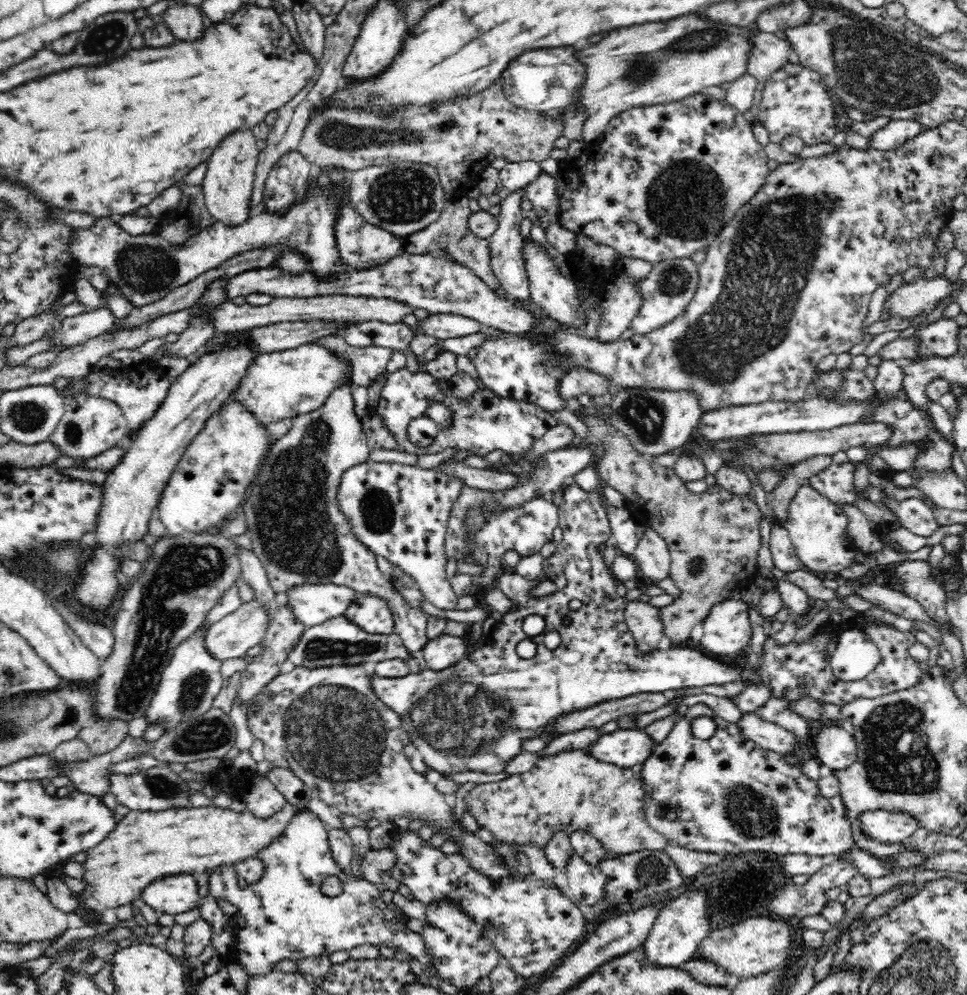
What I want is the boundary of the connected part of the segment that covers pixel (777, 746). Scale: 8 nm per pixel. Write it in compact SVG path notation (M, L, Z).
M755 712L742 713L736 722L747 739L754 741L760 748L788 754L796 750L798 737L789 730L760 718Z

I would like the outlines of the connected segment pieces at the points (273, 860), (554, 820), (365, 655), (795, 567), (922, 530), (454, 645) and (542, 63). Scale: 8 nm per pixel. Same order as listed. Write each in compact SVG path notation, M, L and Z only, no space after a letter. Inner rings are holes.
M304 810L291 820L285 832L258 855L258 859L266 865L262 880L248 884L246 888L233 892L220 892L222 880L212 874L207 880L208 895L225 898L238 908L240 916L246 920L236 930L236 948L246 952L248 958L236 958L234 964L241 966L248 977L262 976L273 971L282 960L298 962L306 957L329 956L337 951L350 951L362 944L375 947L388 946L394 949L404 949L412 958L419 960L423 966L430 966L430 957L420 934L412 932L406 927L406 921L396 917L396 914L386 907L381 893L376 885L369 881L357 880L354 876L346 876L333 860L328 841L328 828L314 812ZM328 876L336 876L343 884L343 892L338 896L324 896L320 892L320 884Z
M574 748L550 756L540 756L527 772L513 774L498 782L476 784L464 797L465 812L470 813L480 827L480 833L496 844L516 844L545 849L558 832L572 834L588 832L608 852L618 855L643 850L664 851L671 843L649 826L645 812L642 781L631 768L624 768L594 758L586 748Z
M345 616L336 617L322 624L307 627L300 637L299 643L292 649L288 659L296 667L309 669L322 667L338 667L350 664L363 664L365 670L372 675L378 662L390 659L410 660L411 653L403 643L401 636L392 634L370 634L350 622Z
M780 525L771 526L769 546L773 563L778 570L785 573L799 572L802 574L804 565L797 557L794 545L788 536L788 531Z
M912 497L902 501L888 499L885 506L897 514L902 527L918 536L930 536L940 527L934 518L933 511L918 498Z
M444 633L428 639L422 646L422 654L428 669L444 670L462 660L466 656L466 644L462 637L454 637Z
M542 48L520 54L506 72L502 72L501 87L506 99L527 111L542 114L574 113L576 92L586 78L586 67L576 60L574 48Z

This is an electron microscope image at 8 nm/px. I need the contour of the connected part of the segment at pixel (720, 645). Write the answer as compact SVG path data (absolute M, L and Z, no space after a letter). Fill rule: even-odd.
M725 599L710 609L703 620L703 635L697 645L718 658L734 658L734 652L749 647L752 638L749 605L744 600Z

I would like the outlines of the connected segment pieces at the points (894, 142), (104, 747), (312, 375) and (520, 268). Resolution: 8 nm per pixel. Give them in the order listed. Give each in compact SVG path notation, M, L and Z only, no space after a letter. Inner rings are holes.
M891 120L870 136L869 143L872 149L879 151L896 150L925 130L922 124L914 120Z
M96 719L89 727L79 732L82 739L93 755L101 755L112 751L128 734L127 722L122 720Z
M304 344L290 350L272 352L270 354L259 354L259 356L248 366L246 376L240 380L238 388L232 392L229 401L240 402L246 411L254 415L254 419L260 423L260 427L266 428L270 422L276 424L285 418L293 419L296 416L312 412L320 408L328 399L328 396L343 384L346 376L347 366L341 364L339 358L328 348L318 344Z
M524 189L511 192L505 200L500 202L501 211L498 214L497 229L488 237L488 248L490 255L490 266L493 273L501 282L501 288L505 295L521 305L530 303L531 292L529 291L529 278L525 269L525 260L523 259L523 242L520 236L520 222L522 222L522 208L520 200L524 194Z

